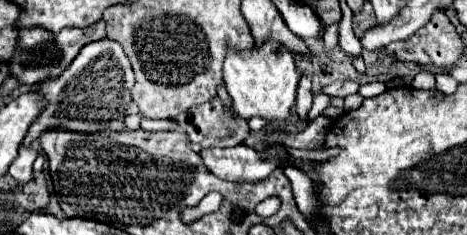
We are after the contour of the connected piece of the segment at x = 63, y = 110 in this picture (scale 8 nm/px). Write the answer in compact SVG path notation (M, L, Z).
M100 39L88 43L80 49L74 61L64 69L62 75L44 79L32 85L34 93L44 97L42 113L32 121L28 133L22 141L24 147L32 147L42 133L52 129L66 129L76 133L96 133L104 129L122 131L126 109L132 103L132 87L134 87L134 71L130 59L126 57L120 43L112 39Z

